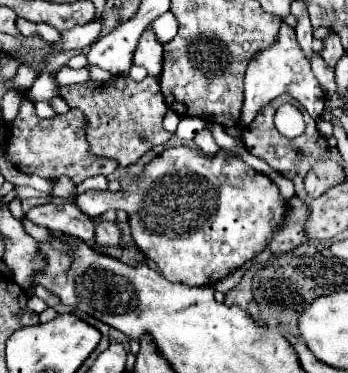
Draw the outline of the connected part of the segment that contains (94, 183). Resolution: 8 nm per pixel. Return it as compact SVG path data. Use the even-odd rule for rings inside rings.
M90 177L86 179L84 183L80 183L80 187L76 187L78 193L86 193L86 191L92 191L92 189L108 189L108 179L106 177Z

